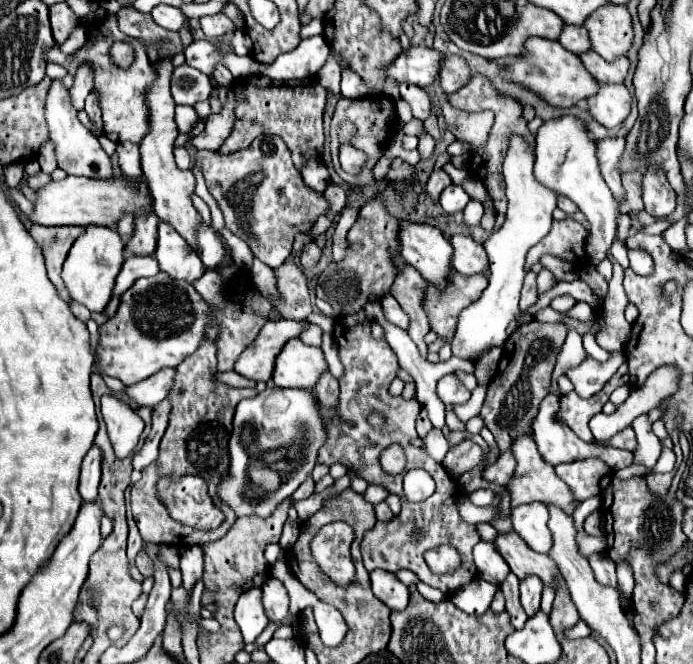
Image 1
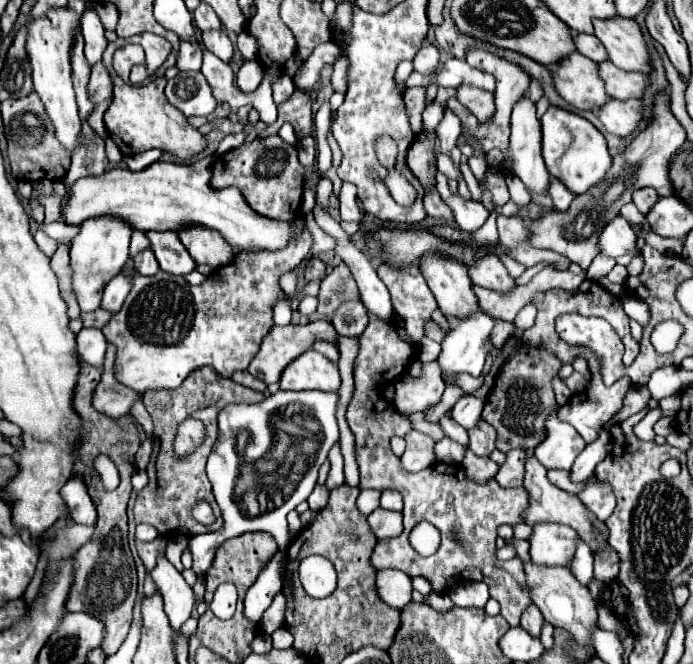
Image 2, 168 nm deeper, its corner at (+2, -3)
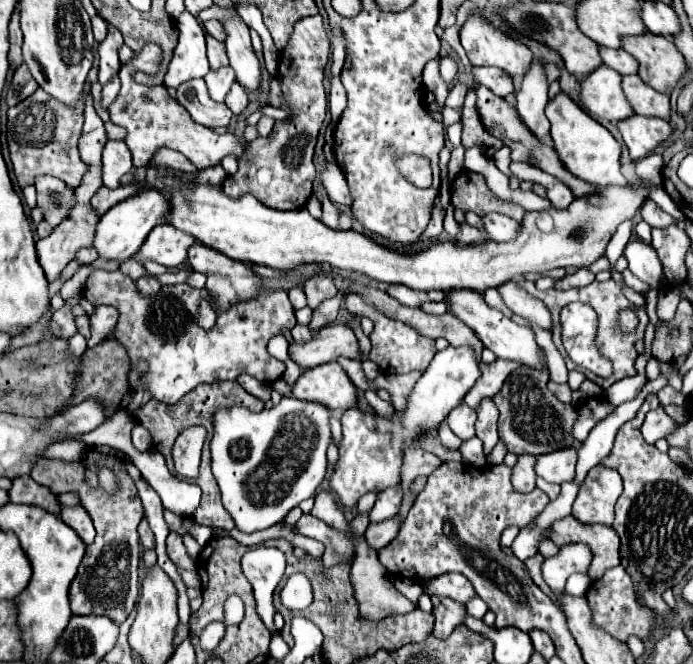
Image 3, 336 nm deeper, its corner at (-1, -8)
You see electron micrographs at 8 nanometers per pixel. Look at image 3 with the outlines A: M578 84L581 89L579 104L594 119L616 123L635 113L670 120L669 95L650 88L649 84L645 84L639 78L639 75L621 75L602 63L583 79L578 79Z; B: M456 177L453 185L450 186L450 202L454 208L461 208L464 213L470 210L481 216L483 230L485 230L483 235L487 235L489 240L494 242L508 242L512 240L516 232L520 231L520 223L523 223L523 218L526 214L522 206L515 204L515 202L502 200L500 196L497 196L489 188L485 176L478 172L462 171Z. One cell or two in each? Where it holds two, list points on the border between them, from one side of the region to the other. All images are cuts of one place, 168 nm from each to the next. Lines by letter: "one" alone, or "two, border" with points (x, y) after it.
A: two, border (622, 75), (620, 87), (634, 112)
B: two, border (481, 216), (488, 211), (494, 211), (503, 213), (519, 223)

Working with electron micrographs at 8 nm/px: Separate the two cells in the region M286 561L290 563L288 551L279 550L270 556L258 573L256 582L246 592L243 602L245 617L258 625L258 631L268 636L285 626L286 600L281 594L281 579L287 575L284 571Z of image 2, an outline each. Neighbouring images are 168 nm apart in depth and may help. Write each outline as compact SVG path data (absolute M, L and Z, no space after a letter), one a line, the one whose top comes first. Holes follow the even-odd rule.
M276 551L264 563L256 582L246 592L243 610L251 623L258 625L274 596L281 593L283 587L281 579L287 575L287 571L284 571L286 561L290 563L288 551Z
M281 593L274 596L270 607L266 609L258 624L258 631L267 633L267 635L270 636L271 633L274 633L274 631L277 631L280 627L285 626L285 605L286 600Z

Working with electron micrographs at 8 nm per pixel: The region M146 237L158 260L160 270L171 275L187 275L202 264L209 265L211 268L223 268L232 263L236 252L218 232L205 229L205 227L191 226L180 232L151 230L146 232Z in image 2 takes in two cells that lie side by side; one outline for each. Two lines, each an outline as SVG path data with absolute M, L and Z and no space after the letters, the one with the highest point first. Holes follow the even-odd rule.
M191 226L178 232L178 236L197 266L203 264L211 268L223 268L232 263L235 257L236 251L216 231Z
M148 231L146 237L151 244L151 250L158 260L160 270L171 275L187 275L197 269L194 259L182 245L176 231Z

